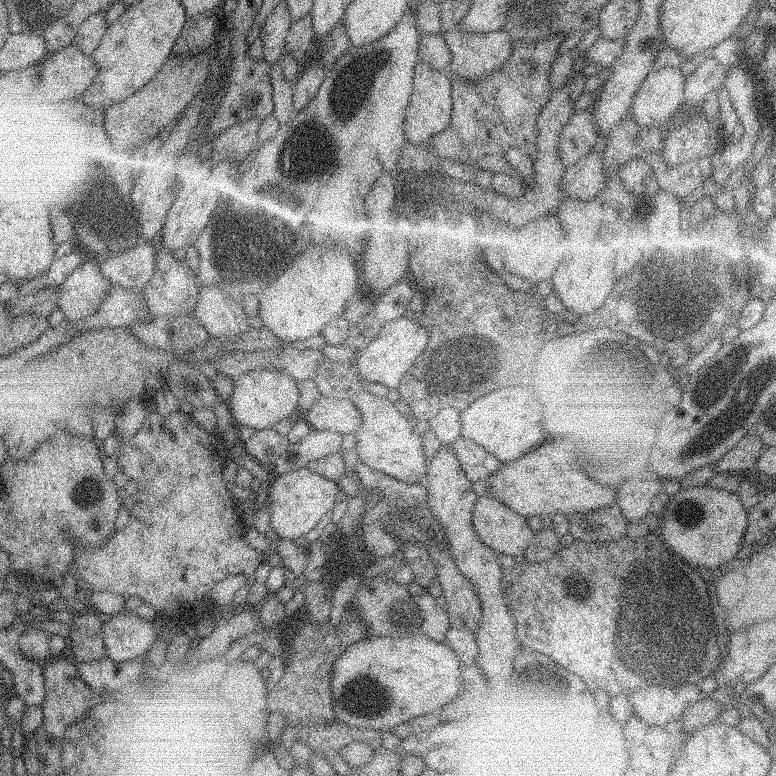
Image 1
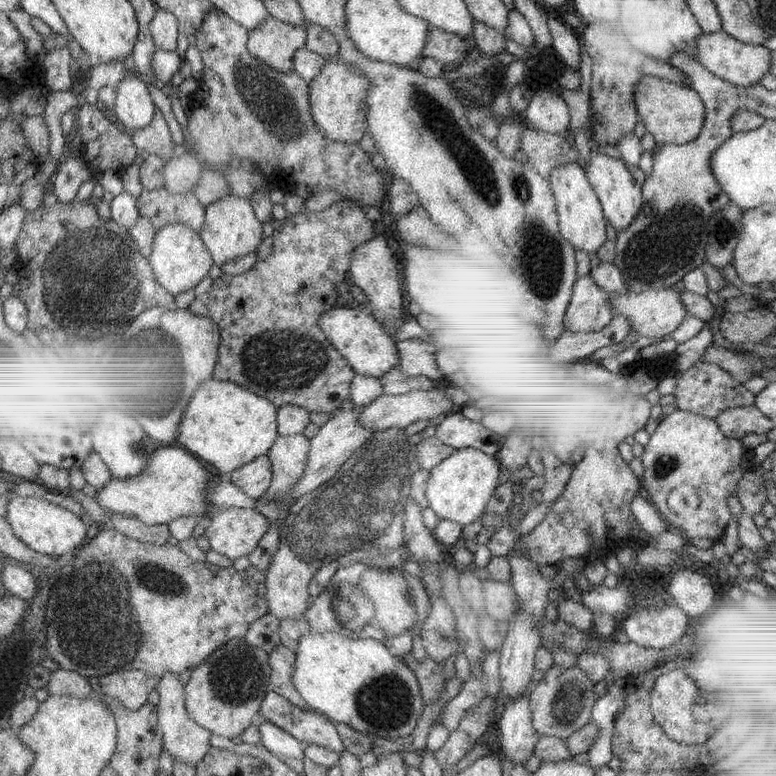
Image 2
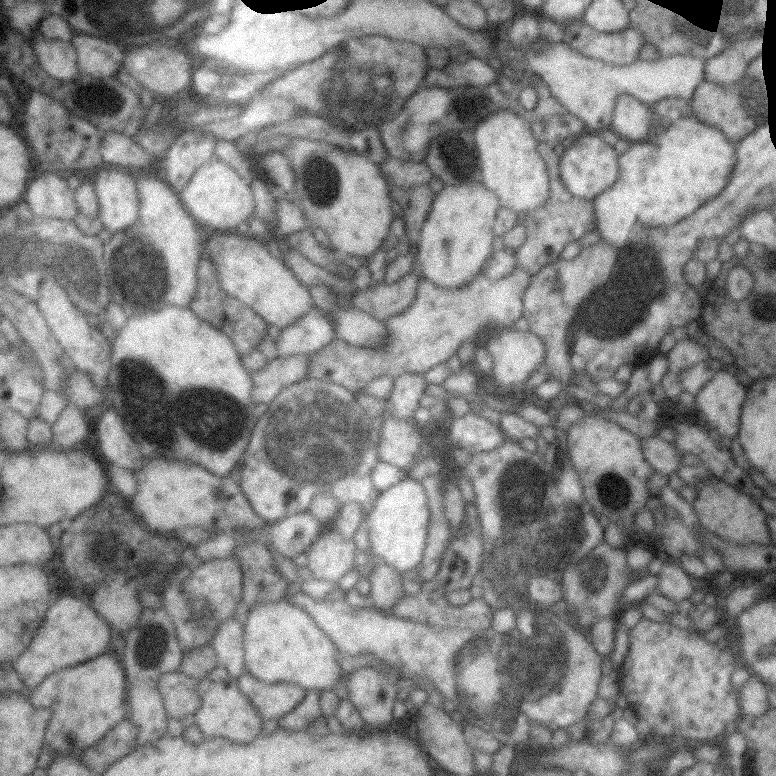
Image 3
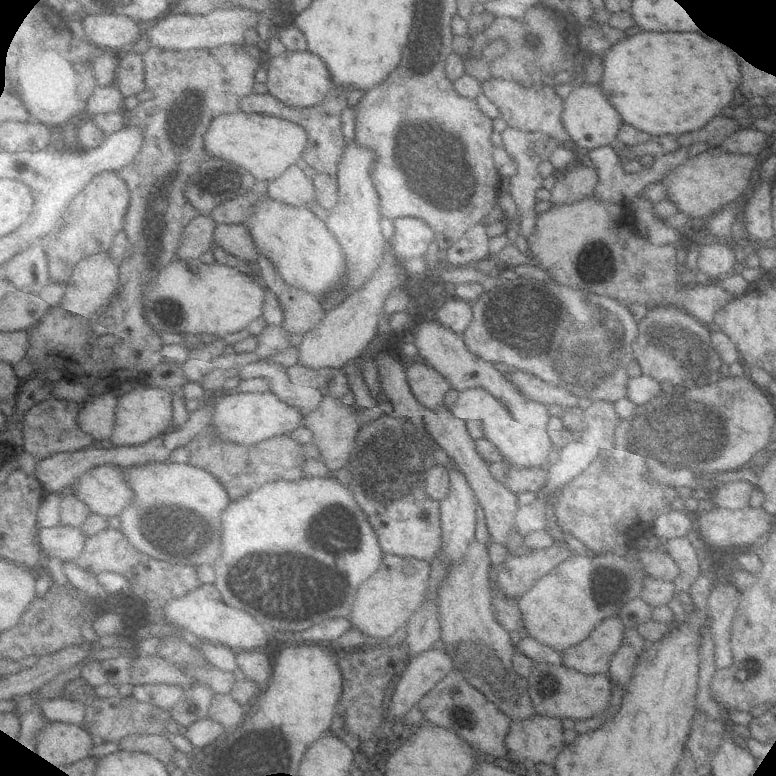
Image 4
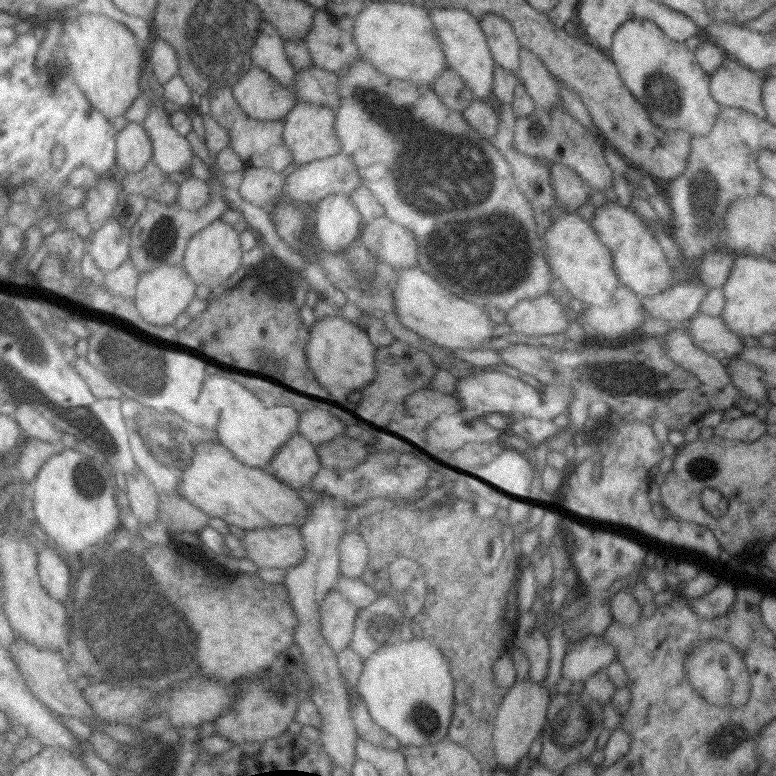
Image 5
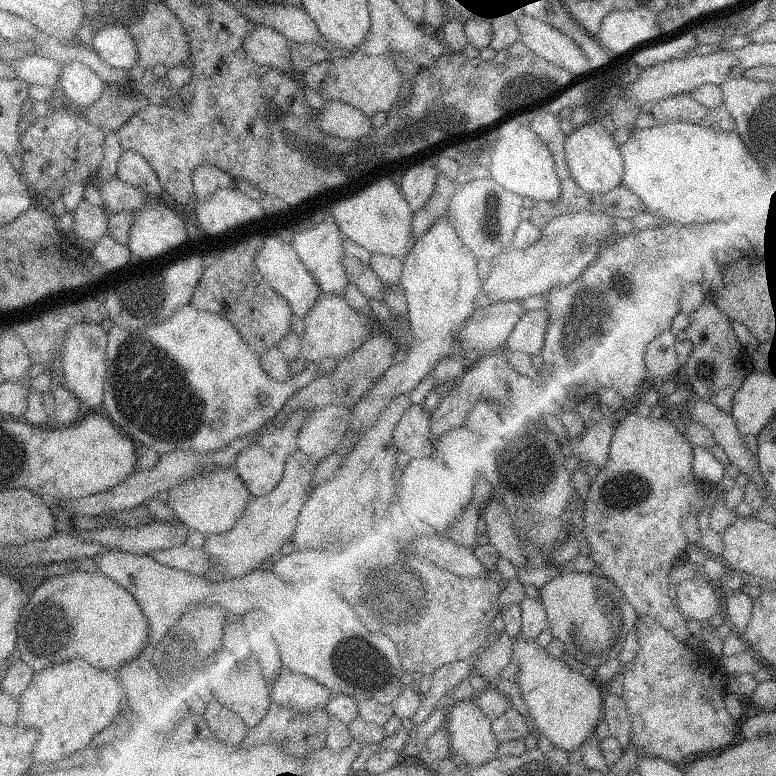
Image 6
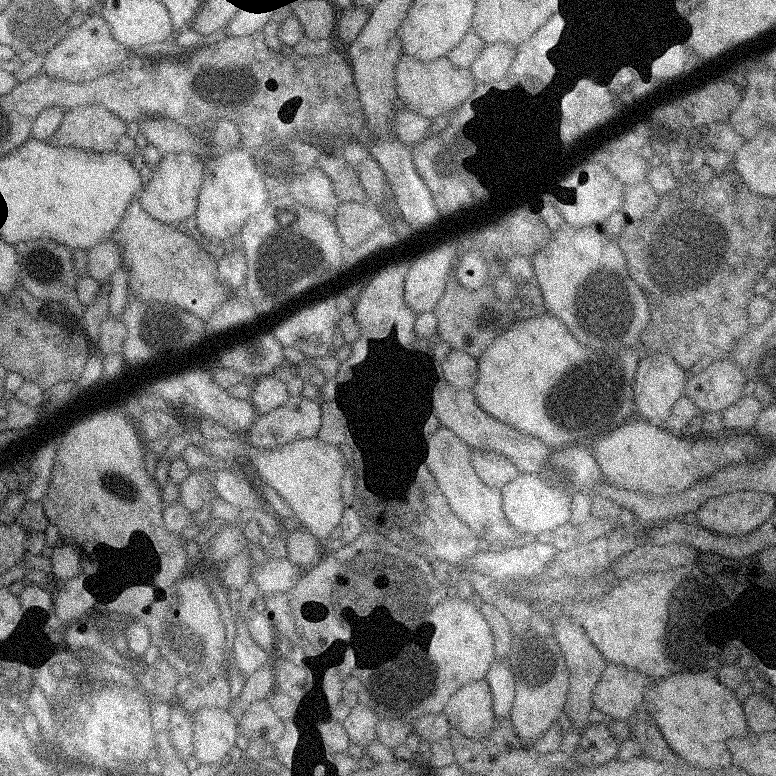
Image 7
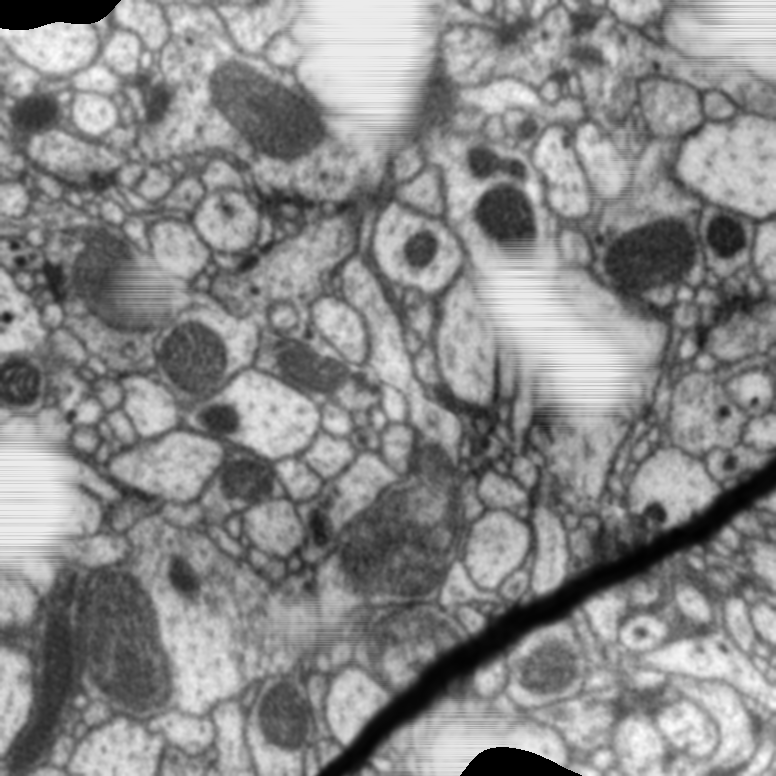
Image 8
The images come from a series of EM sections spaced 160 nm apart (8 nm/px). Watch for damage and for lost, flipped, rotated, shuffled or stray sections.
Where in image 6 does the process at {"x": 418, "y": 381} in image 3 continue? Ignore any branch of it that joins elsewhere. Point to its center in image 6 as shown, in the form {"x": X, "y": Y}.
{"x": 433, "y": 617}

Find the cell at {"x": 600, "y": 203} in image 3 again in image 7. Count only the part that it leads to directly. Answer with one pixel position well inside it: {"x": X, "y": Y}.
{"x": 73, "y": 197}

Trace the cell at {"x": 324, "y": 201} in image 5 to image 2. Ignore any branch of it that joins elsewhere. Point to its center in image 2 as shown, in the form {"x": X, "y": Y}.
{"x": 374, "y": 272}

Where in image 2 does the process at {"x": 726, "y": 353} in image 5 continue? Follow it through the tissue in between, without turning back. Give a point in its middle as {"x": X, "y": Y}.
{"x": 652, "y": 314}

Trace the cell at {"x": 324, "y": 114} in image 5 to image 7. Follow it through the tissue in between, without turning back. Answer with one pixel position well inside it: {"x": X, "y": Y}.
{"x": 427, "y": 90}

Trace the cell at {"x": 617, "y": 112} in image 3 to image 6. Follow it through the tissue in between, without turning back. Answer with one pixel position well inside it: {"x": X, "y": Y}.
{"x": 545, "y": 40}

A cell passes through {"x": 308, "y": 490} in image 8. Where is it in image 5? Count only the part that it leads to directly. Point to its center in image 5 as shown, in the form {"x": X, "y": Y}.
{"x": 298, "y": 461}

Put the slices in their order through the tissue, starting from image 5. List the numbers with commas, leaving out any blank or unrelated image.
5, 1, 2, 8, 7, 6, 4, 3

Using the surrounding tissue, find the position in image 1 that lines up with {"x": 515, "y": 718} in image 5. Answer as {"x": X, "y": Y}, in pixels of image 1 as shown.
{"x": 255, "y": 714}

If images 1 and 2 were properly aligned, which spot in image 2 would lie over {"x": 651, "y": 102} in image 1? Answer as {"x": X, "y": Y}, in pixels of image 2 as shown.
{"x": 147, "y": 118}

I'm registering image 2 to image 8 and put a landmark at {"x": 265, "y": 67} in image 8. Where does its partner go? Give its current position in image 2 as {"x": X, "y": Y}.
{"x": 281, "y": 68}

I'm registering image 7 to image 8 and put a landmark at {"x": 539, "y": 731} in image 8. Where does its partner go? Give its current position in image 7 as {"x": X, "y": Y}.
{"x": 210, "y": 737}

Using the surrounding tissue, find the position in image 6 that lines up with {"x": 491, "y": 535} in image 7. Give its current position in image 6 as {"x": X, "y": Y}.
{"x": 265, "y": 544}

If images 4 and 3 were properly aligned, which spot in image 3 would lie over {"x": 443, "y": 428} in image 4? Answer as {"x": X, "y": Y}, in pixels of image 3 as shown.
{"x": 375, "y": 460}

